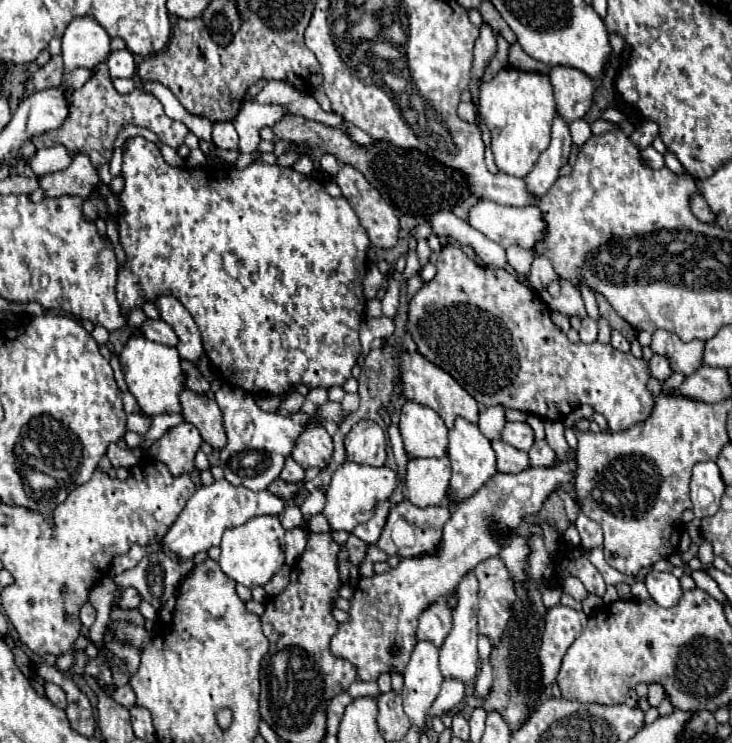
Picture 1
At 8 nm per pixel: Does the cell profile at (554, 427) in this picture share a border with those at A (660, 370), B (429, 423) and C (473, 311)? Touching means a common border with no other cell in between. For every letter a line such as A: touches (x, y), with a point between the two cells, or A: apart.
A: apart
B: apart
C: touches (552, 420)

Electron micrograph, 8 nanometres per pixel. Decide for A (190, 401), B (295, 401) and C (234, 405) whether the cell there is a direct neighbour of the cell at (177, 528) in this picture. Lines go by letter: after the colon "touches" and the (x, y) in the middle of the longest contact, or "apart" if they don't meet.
A: apart
B: apart
C: touches (243, 486)

